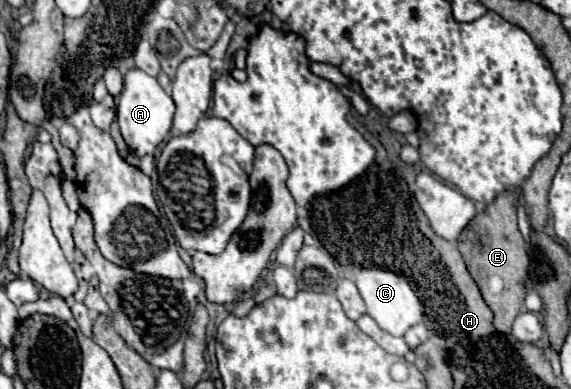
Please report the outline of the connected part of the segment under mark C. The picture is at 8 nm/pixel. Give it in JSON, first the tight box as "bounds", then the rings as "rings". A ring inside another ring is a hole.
{"bounds":[355,269,423,335],"rings":[[[361,269],[359,277],[355,279],[355,285],[367,305],[367,313],[375,319],[375,323],[383,331],[391,335],[405,335],[409,327],[423,321],[423,305],[415,295],[415,291],[405,281],[405,277],[383,269]]]}

